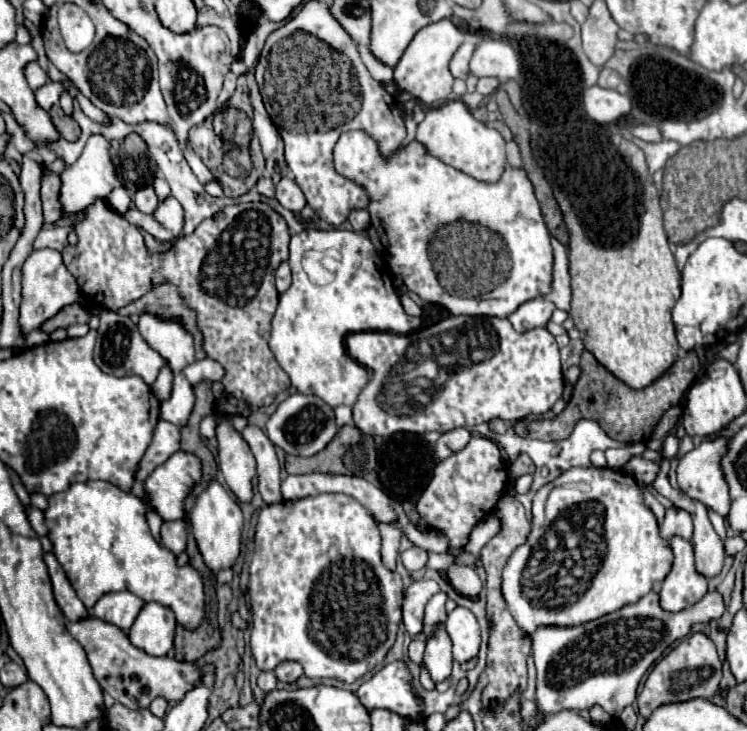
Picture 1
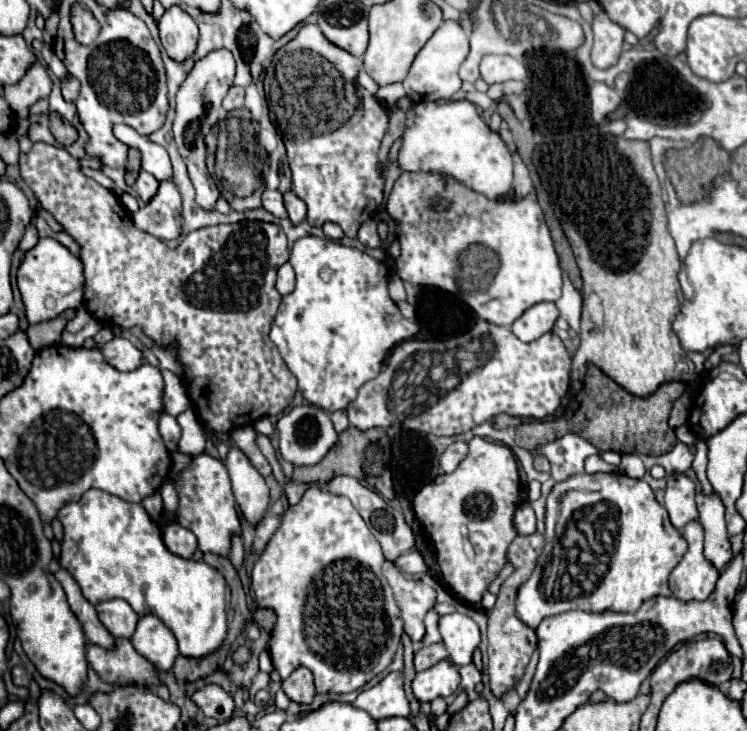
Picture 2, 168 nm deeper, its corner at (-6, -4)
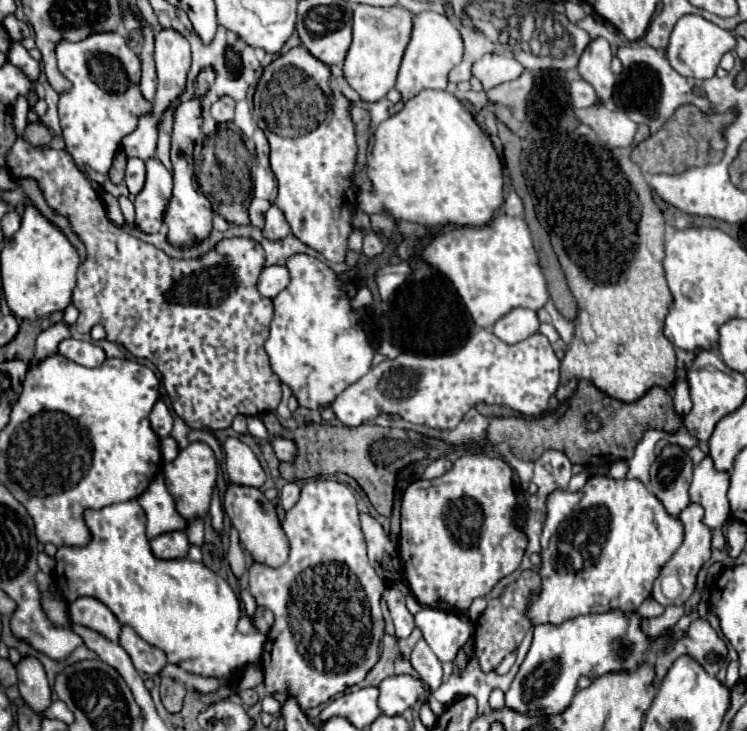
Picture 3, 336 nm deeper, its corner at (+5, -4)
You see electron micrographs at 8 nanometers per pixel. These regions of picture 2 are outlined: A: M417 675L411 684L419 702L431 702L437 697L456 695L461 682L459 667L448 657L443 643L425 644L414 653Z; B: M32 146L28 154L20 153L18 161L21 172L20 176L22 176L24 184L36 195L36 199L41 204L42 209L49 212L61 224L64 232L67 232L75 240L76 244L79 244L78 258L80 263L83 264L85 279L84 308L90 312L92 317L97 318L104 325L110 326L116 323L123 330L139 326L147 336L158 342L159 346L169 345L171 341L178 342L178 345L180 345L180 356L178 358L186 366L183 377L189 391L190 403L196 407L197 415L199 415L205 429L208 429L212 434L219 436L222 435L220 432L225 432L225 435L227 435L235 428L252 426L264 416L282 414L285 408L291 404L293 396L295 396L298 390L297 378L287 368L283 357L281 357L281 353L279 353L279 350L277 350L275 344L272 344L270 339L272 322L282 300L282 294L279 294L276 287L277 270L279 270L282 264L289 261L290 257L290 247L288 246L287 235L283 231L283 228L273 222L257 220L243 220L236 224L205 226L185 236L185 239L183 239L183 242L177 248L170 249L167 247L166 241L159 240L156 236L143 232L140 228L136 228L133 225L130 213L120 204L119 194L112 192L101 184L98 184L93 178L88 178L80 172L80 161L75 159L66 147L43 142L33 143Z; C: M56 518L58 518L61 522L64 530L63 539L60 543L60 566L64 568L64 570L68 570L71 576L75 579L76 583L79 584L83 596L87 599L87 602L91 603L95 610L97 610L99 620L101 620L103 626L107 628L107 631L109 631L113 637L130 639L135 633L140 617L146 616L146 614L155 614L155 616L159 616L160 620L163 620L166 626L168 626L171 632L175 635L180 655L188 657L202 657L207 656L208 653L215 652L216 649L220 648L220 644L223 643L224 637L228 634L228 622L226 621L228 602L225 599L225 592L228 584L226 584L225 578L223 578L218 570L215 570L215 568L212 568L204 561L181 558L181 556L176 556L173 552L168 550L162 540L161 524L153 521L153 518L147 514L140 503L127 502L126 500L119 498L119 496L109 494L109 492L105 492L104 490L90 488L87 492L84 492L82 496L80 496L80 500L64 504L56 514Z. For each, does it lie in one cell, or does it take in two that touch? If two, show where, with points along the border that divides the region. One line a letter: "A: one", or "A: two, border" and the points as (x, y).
A: two, border (448, 657), (439, 659), (427, 669), (417, 672)
B: one
C: two, border (94, 606), (99, 601), (120, 598), (140, 616)

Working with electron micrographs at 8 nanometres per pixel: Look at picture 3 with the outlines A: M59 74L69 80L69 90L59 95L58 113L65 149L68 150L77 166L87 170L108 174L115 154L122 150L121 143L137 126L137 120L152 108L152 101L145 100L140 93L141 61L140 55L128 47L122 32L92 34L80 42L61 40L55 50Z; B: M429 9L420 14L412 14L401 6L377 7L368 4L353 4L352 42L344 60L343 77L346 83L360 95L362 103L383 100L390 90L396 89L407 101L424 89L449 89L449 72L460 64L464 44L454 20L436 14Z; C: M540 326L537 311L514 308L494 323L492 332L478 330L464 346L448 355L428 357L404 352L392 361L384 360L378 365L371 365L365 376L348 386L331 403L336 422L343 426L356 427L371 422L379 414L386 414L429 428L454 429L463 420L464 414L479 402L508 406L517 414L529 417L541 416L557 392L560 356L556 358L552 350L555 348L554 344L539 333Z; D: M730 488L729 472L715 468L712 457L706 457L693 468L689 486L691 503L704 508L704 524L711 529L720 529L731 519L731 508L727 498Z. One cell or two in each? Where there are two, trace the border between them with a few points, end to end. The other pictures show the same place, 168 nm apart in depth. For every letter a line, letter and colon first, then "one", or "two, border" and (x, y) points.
A: one
B: two, border (413, 14), (411, 16), (411, 32), (396, 74), (395, 88)
C: two, border (492, 331), (500, 339), (510, 344), (520, 341), (532, 333), (538, 333)
D: one

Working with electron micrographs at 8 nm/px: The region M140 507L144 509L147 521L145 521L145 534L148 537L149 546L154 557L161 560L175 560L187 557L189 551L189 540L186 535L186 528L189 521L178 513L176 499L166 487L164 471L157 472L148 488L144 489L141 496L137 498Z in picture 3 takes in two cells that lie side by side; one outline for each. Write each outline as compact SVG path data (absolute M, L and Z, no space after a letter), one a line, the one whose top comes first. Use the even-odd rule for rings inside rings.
M164 471L157 472L137 501L147 519L145 534L148 541L168 532L186 530L189 521L178 513L175 496L166 487Z
M174 531L156 536L149 541L149 546L154 557L161 560L175 560L187 557L191 545L186 531Z

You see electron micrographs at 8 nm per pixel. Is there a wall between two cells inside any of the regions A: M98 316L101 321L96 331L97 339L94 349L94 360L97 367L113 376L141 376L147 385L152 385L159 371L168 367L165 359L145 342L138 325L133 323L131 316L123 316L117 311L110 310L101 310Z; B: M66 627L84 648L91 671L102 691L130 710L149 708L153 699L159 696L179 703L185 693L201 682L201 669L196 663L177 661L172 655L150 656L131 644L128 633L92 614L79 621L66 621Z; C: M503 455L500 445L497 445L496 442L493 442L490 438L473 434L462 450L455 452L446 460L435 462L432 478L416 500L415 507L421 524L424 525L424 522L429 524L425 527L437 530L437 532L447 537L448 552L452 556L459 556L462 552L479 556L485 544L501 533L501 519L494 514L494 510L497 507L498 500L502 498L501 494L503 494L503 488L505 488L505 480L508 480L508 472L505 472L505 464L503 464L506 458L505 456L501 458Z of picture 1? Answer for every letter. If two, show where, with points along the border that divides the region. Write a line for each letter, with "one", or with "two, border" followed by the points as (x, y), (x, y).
A: one
B: one
C: two, border (493, 513), (489, 513), (469, 533), (463, 548), (464, 551)

